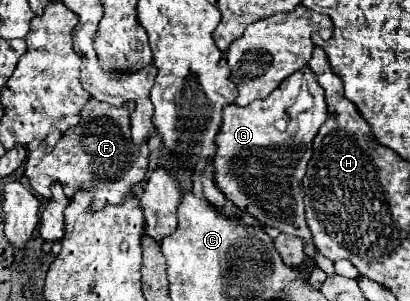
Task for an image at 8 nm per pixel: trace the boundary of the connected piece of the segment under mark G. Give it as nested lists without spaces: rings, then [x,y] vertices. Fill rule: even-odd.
[[[304,67],[284,79],[266,99],[252,101],[246,107],[233,103],[226,105],[216,135],[216,155],[212,159],[216,171],[214,183],[224,197],[242,213],[262,221],[262,225],[302,237],[306,243],[304,253],[310,259],[314,259],[314,245],[304,221],[302,177],[312,157],[312,139],[326,117],[324,91],[314,73]]]

